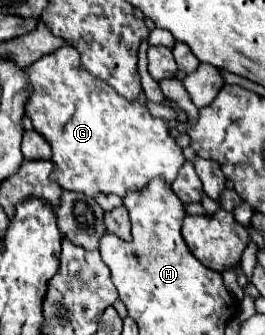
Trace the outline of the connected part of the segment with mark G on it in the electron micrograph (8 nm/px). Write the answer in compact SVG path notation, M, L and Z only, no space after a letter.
M62 46L54 54L40 58L28 68L28 76L34 86L34 94L26 104L26 116L32 118L34 130L42 132L50 142L52 162L56 164L52 176L64 190L76 190L88 196L102 192L124 198L126 192L142 190L158 176L164 178L166 184L172 184L178 170L186 164L180 146L170 136L168 122L164 118L154 118L138 100L130 102L114 92L104 80L90 76L90 72L80 64L80 54L74 46Z

